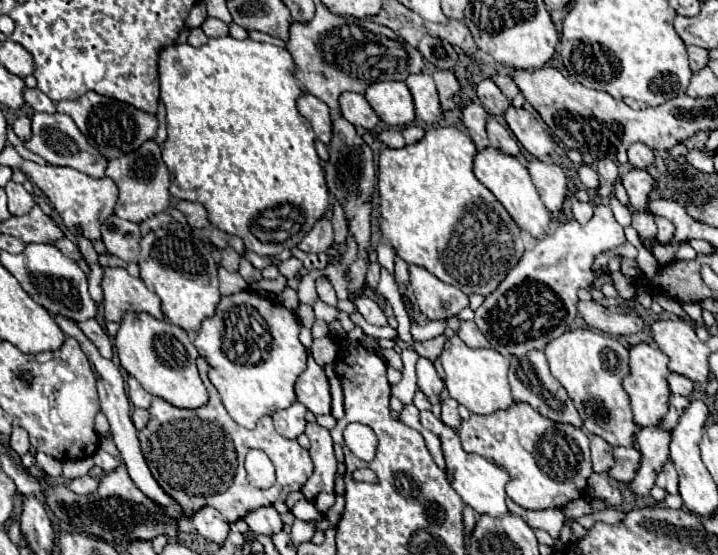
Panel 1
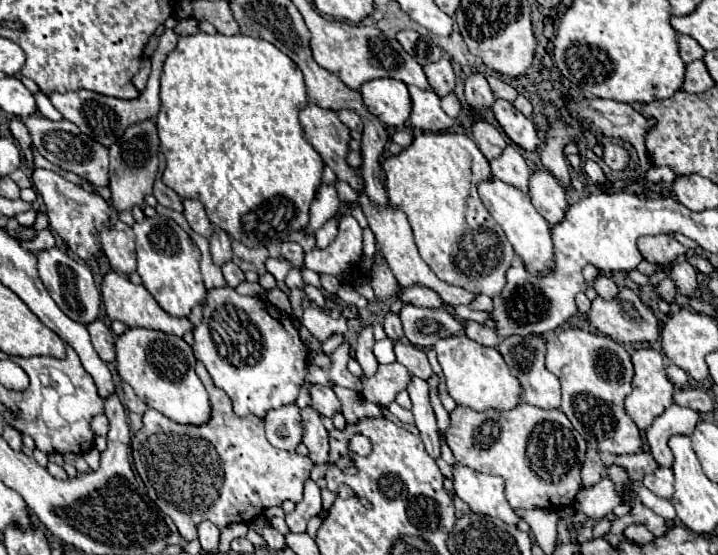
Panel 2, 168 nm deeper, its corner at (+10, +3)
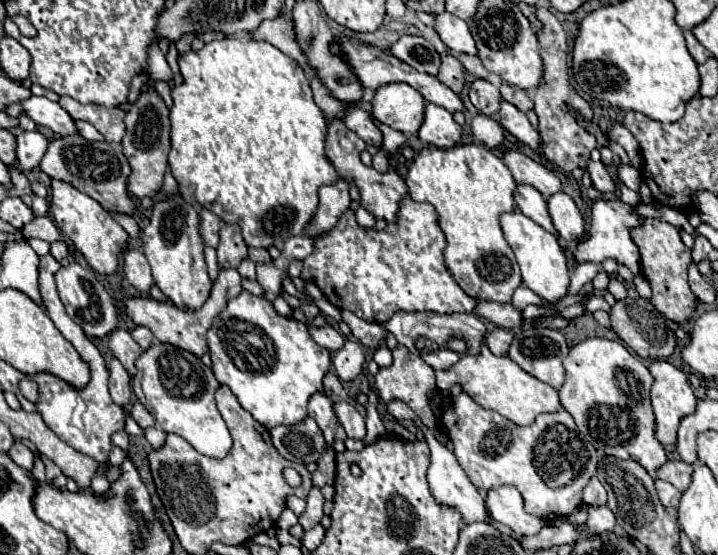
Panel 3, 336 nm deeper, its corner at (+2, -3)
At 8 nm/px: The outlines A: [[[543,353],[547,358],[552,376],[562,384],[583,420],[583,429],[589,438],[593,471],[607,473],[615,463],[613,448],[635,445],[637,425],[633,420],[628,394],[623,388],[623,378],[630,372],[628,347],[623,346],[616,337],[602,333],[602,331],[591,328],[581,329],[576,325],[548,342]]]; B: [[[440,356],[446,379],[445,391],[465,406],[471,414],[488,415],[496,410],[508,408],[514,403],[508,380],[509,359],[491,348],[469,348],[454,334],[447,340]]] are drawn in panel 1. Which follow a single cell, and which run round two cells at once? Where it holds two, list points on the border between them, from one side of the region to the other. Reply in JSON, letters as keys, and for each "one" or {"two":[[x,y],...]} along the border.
{"A":{"two":[[587,433],[601,435],[613,447]]},"B":"one"}

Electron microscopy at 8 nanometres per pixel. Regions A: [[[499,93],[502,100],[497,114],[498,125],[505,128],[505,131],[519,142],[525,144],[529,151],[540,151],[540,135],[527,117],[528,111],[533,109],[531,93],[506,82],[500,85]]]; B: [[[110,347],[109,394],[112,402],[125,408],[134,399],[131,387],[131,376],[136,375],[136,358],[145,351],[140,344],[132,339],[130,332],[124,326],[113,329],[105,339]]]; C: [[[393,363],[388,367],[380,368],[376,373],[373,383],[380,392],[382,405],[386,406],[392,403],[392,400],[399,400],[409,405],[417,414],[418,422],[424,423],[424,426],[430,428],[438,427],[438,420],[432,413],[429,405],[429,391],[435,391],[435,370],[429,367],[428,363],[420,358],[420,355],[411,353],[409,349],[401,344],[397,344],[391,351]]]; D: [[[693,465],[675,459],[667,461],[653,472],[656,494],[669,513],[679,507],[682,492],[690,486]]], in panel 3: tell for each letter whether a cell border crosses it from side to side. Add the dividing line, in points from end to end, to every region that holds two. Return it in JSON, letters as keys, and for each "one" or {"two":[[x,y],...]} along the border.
{"A":{"two":[[502,100],[511,102],[526,113]]},"B":{"two":[[110,357],[117,358],[123,368],[131,375]]},"C":"one","D":{"two":[[655,480],[658,478],[667,480],[681,492]]}}

